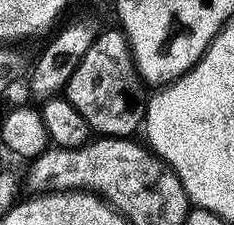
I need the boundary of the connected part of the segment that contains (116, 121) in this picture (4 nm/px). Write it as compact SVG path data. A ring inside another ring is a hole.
M112 26L98 33L93 42L93 46L89 46L89 50L85 50L85 58L81 58L81 62L77 66L77 70L73 70L73 76L69 78L65 95L67 101L73 106L73 110L77 110L77 114L81 114L81 118L85 118L85 122L91 127L92 133L99 136L121 136L131 138L136 135L143 127L145 119L145 85L139 77L139 71L135 65L135 60L131 56L131 47L127 41L127 33L118 27Z

